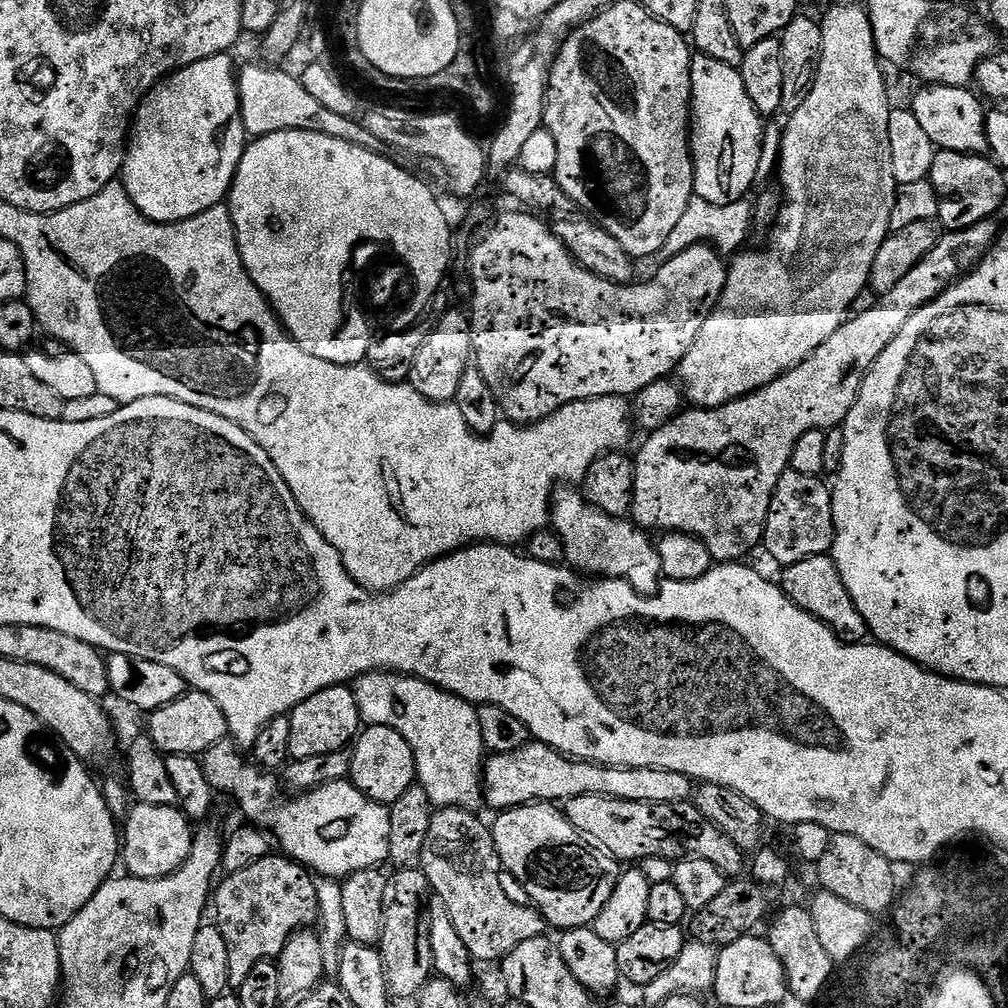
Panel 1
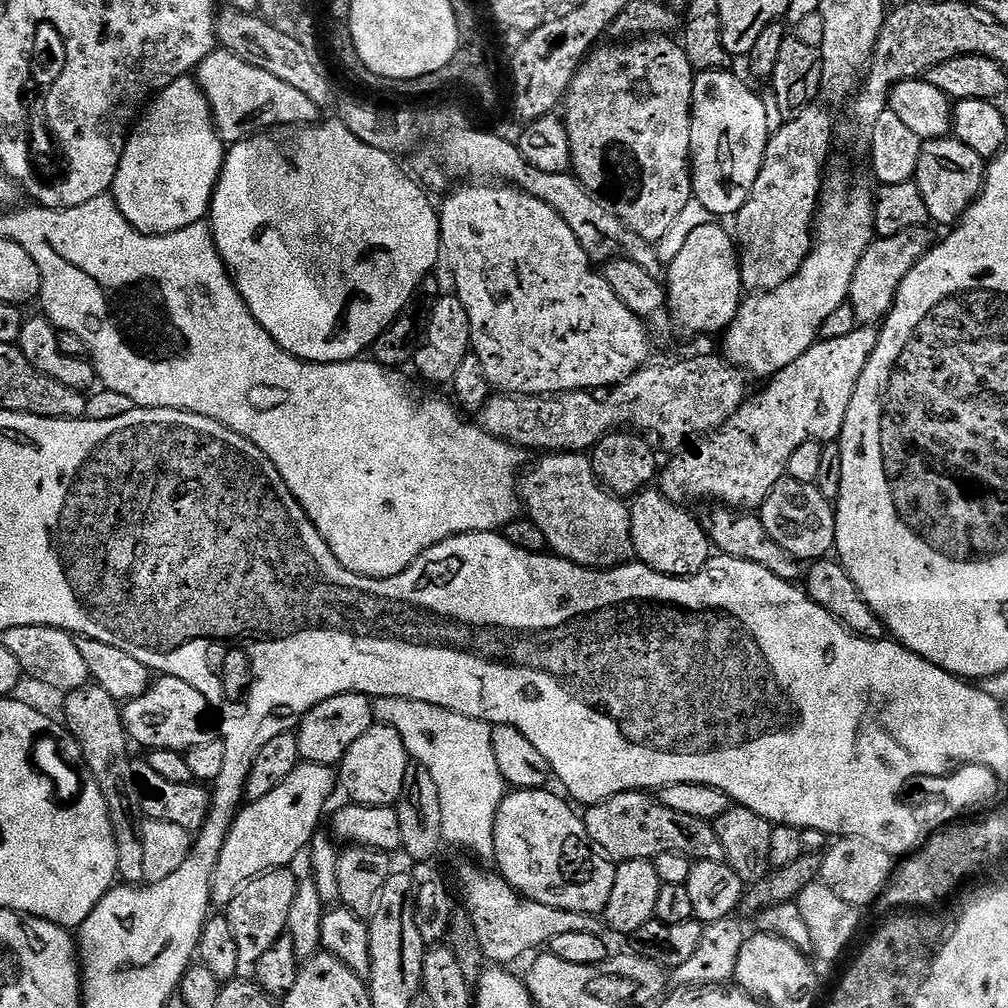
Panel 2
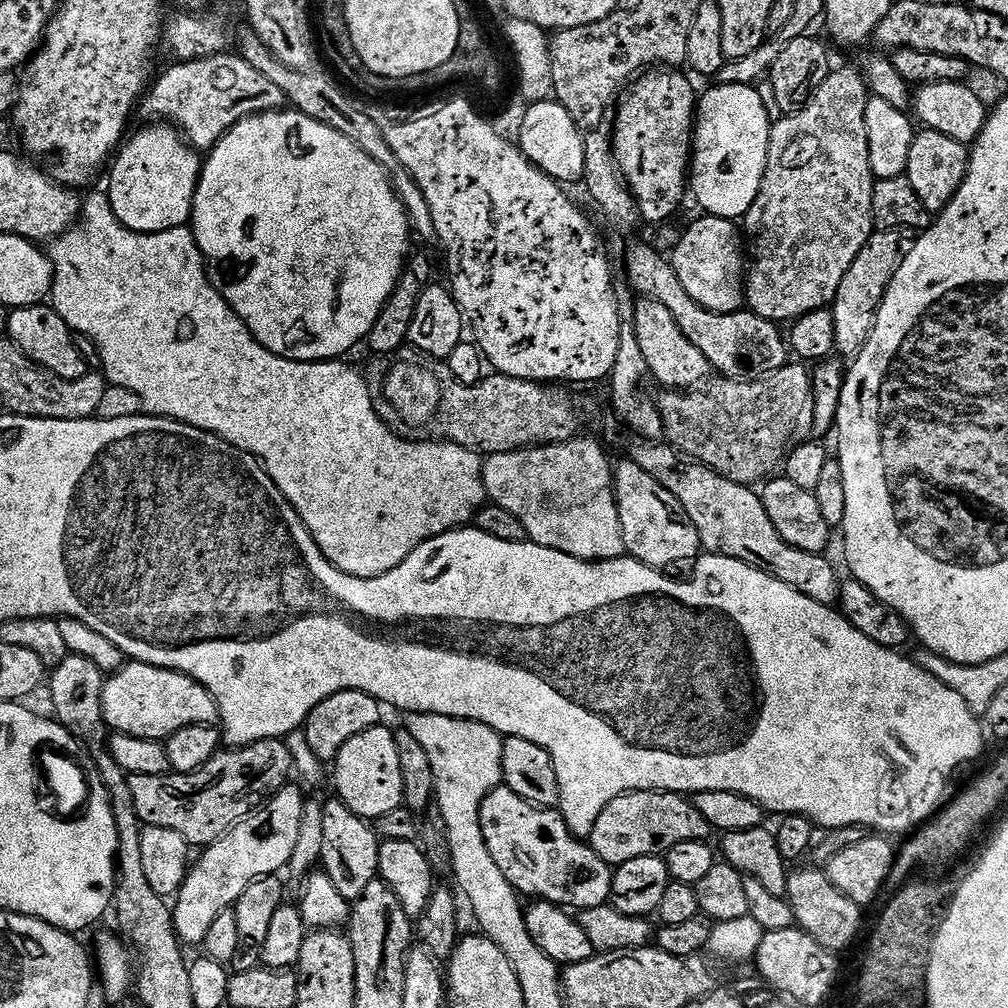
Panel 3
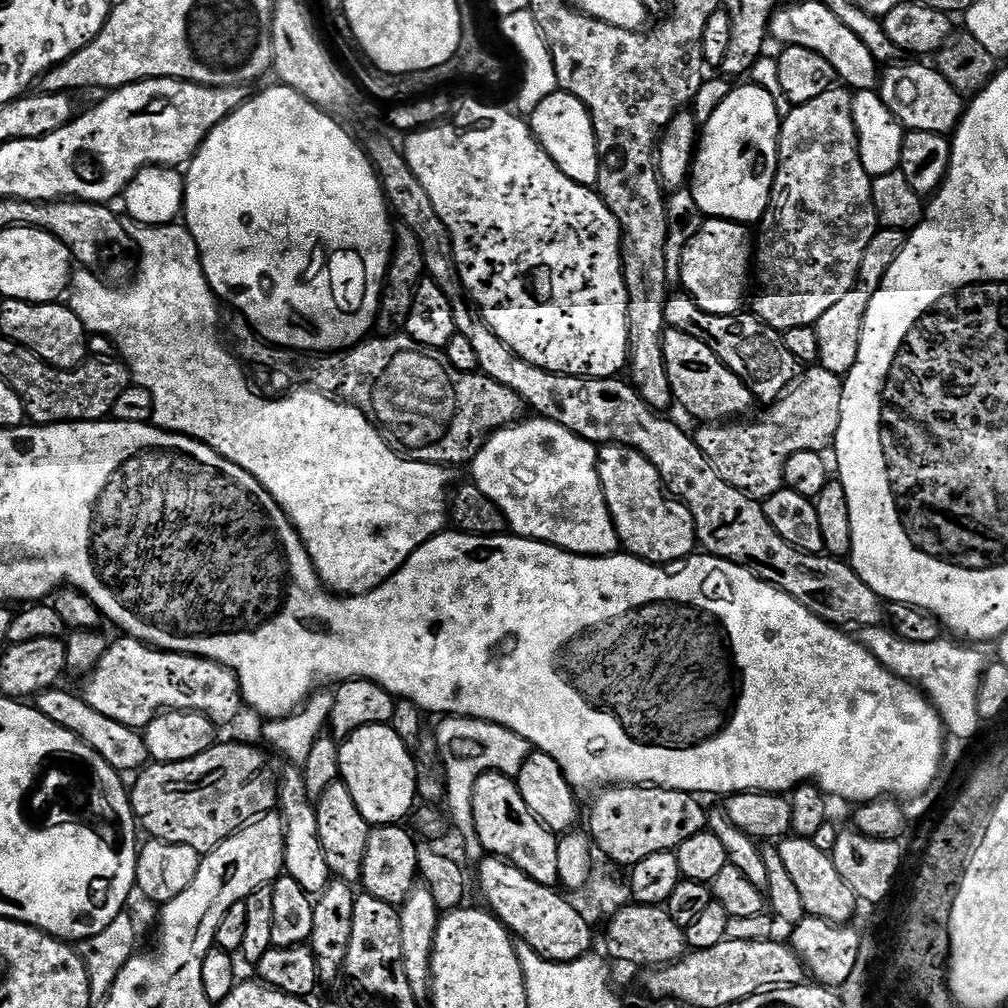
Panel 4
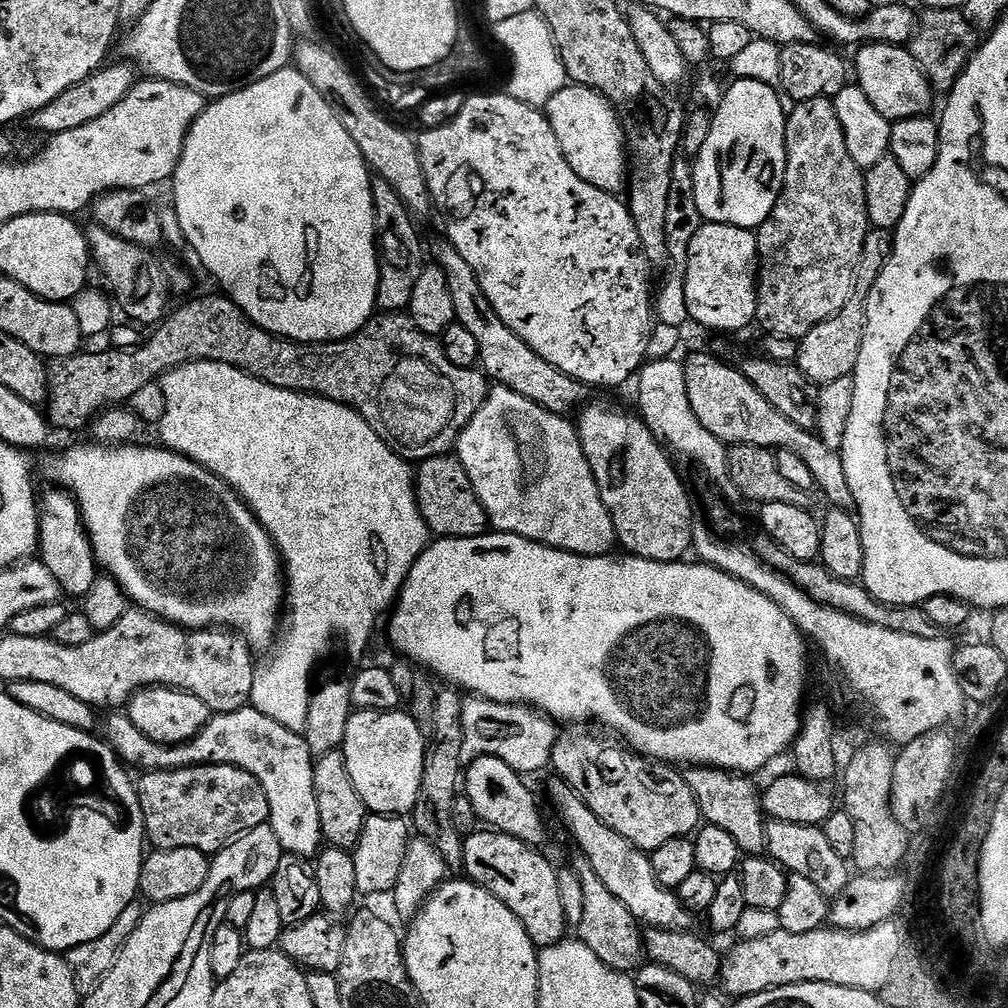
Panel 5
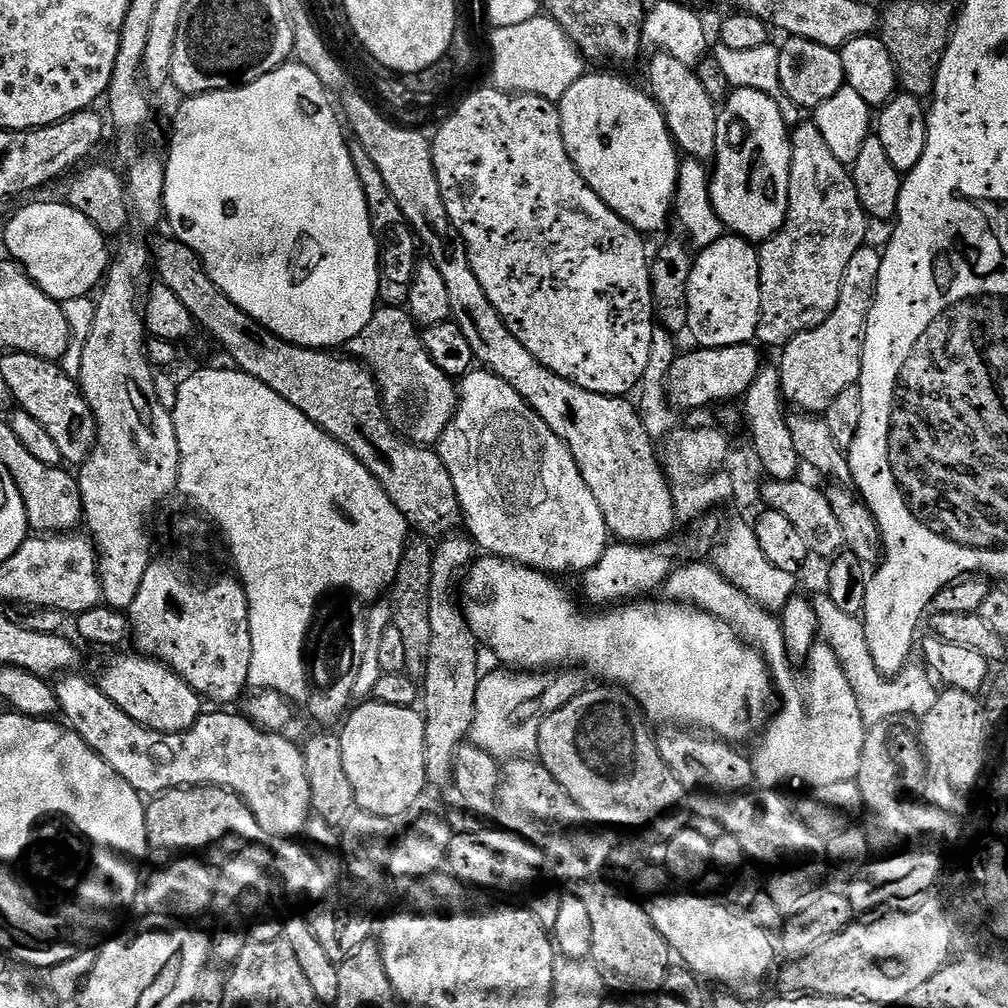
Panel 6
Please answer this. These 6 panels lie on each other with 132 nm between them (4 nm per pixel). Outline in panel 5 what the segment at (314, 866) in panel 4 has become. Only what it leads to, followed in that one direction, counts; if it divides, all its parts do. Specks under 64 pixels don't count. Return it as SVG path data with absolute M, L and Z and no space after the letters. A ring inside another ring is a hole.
M251 706L236 712L213 715L193 740L184 744L155 744L127 714L112 714L108 720L108 740L128 764L144 772L190 768L194 764L229 764L244 768L266 790L270 802L270 827L281 849L292 858L312 858L322 847L318 794L314 786L314 757L299 731L274 722Z

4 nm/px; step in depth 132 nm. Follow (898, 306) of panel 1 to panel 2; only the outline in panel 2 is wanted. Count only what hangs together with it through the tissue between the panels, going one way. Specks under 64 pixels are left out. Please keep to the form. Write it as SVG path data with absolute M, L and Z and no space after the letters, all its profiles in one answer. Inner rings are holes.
M856 326L853 327L853 332L848 332L845 334L845 336L832 336L827 340L827 338L821 338L816 341L815 344L812 345L812 348L810 350L806 350L806 354L802 354L802 358L798 358L794 362L790 362L790 366L786 366L780 373L777 374L777 376L771 377L771 380L767 383L769 384L768 388L764 388L761 390L760 393L753 395L751 398L748 398L745 403L741 406L740 409L737 410L734 415L729 418L728 421L725 422L724 425L722 425L720 428L717 428L717 430L713 432L709 432L709 434L705 435L703 439L699 441L700 444L697 446L696 449L693 450L693 452L688 452L689 450L681 451L679 454L673 455L671 457L672 460L669 462L668 465L663 465L662 471L659 473L658 476L658 488L659 491L663 492L665 496L668 497L669 500L674 500L677 502L688 502L684 500L712 500L708 502L715 502L717 505L720 506L727 506L730 508L734 508L737 510L758 510L765 502L766 498L770 494L770 490L774 490L774 486L778 486L778 482L782 479L783 476L787 476L788 474L788 463L790 462L790 454L794 454L794 450L798 450L798 446L802 446L802 442L810 442L811 440L819 440L821 442L836 442L840 439L840 431L842 430L842 426L846 422L846 410L850 410L850 398L854 398L854 390L858 386L858 378L862 378L862 370L866 370L866 362L870 362L870 354L874 354L874 346L878 342L878 338L880 337L879 331L875 327L872 326Z

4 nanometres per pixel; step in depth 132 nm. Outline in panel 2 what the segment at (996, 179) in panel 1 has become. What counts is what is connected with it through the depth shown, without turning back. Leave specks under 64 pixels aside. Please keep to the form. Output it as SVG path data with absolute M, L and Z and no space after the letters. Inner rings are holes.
M945 138L943 140L926 140L921 143L918 154L918 170L914 183L922 190L922 199L926 202L929 221L937 220L940 224L955 226L968 213L970 207L984 189L986 162L970 146L961 140Z

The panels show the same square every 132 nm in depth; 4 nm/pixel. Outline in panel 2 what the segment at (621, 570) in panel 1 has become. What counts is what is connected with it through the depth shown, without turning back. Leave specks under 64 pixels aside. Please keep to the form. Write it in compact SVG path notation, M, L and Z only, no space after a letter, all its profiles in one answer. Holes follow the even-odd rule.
M558 452L541 455L540 461L523 473L518 484L527 519L536 523L538 530L546 534L549 549L562 560L581 564L584 568L603 570L619 568L633 559L632 535L630 534L630 508L621 497L612 495L597 480L587 455L574 452Z

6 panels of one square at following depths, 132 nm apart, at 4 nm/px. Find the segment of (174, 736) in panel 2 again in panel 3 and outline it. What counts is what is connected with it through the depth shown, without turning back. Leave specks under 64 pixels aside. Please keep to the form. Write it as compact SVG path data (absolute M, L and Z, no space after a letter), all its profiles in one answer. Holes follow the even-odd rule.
M128 662L105 679L102 714L105 725L113 733L125 732L134 737L167 742L186 726L215 725L220 719L220 708L194 677L172 668Z

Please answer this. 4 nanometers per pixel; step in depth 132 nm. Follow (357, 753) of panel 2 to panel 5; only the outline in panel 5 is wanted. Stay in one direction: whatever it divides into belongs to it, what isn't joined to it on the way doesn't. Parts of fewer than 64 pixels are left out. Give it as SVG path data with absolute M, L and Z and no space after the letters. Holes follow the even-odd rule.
M353 711L342 751L350 782L354 782L354 790L358 790L369 813L404 818L414 812L422 790L426 741L407 711Z

